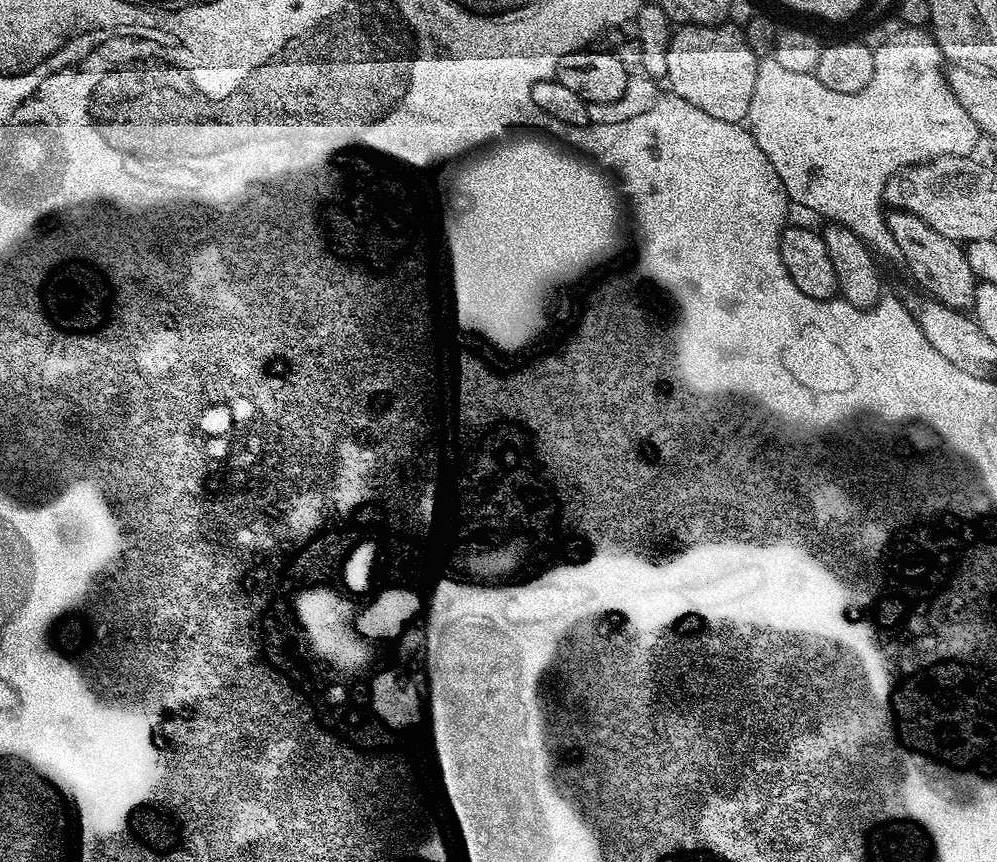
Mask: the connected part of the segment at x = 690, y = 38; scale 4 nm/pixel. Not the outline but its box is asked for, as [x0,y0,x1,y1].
[666,26,758,124]

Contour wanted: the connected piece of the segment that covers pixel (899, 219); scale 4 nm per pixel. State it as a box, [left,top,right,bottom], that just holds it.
[887,210,978,311]

